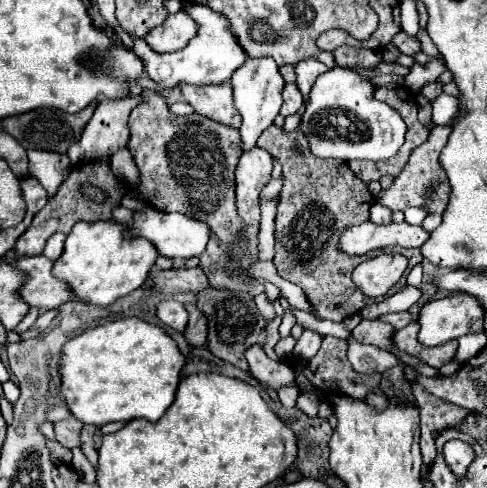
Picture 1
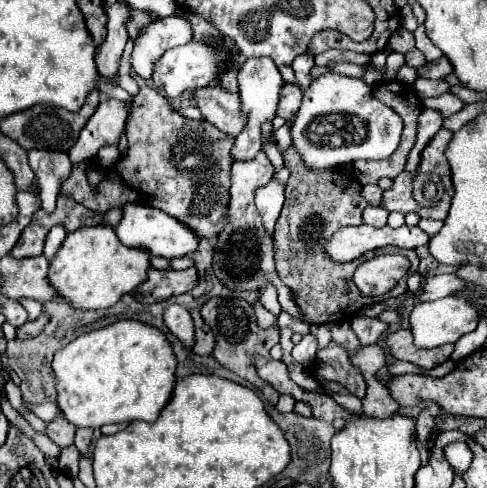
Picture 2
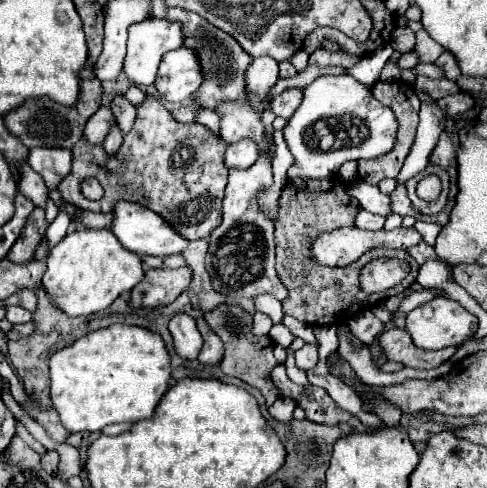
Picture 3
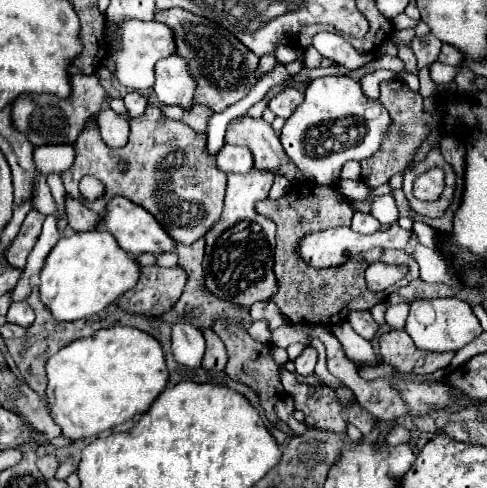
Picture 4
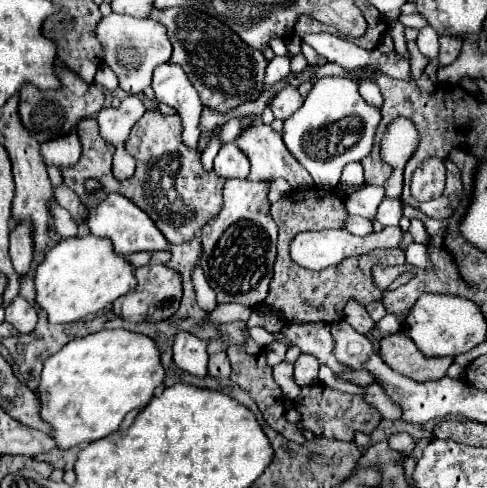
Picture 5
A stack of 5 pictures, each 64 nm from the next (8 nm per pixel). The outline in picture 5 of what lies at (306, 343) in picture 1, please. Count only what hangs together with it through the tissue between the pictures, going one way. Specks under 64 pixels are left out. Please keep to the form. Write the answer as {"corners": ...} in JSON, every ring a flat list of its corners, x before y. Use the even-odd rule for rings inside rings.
{"corners":[[300,354,294,362,294,380,298,386,312,384,318,380,318,358,312,354]]}

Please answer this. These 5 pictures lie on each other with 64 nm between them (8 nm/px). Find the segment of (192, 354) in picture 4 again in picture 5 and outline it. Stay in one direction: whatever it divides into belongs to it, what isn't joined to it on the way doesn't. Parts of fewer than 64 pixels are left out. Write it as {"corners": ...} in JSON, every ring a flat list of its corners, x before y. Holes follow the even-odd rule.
{"corners":[[176,332,174,336,174,362,178,368,204,376,206,374,206,364,208,364,208,354,206,354,206,342,190,332]]}

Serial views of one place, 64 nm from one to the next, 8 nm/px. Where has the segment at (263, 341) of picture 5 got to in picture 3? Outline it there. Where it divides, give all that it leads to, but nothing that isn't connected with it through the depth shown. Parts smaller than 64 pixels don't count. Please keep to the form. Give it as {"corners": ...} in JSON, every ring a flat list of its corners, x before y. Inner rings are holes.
{"corners":[[256,312,252,332,256,332,256,336,264,336,264,334,270,332,270,328,272,328,272,318,266,316,264,312]]}

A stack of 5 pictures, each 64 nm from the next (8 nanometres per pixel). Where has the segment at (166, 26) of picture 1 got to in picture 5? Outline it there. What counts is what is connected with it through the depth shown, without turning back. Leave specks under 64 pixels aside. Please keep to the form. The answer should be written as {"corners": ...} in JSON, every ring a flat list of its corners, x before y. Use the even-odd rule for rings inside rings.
{"corners":[[110,14,104,20,100,20,100,28,96,28,96,34,104,44,104,62,114,70,120,88,128,94,144,92,152,84,152,70,158,64,168,62,172,56,172,44,168,40,164,24,150,18,136,20,132,16]]}

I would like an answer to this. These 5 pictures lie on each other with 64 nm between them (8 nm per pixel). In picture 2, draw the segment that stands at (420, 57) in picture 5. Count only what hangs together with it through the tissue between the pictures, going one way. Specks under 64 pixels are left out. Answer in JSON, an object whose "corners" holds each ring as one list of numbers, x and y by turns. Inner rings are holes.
{"corners":[[418,26,418,30,414,32,416,34,416,48,426,56,426,60,436,60,442,56,442,52,432,44,432,40,426,36,426,30,424,26]]}

